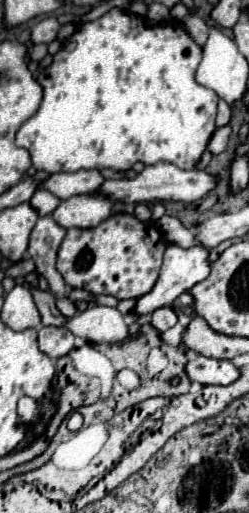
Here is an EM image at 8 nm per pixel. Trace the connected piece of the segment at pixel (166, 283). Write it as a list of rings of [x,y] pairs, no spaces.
[[[167,245],[159,279],[157,279],[157,283],[155,283],[155,287],[153,287],[153,291],[149,295],[143,295],[141,299],[137,299],[135,313],[137,315],[147,315],[147,313],[153,313],[159,307],[171,305],[181,293],[189,291],[193,285],[197,285],[203,279],[207,279],[209,271],[211,271],[211,263],[209,263],[209,249],[207,247],[195,245],[195,247],[183,249],[179,245]]]

